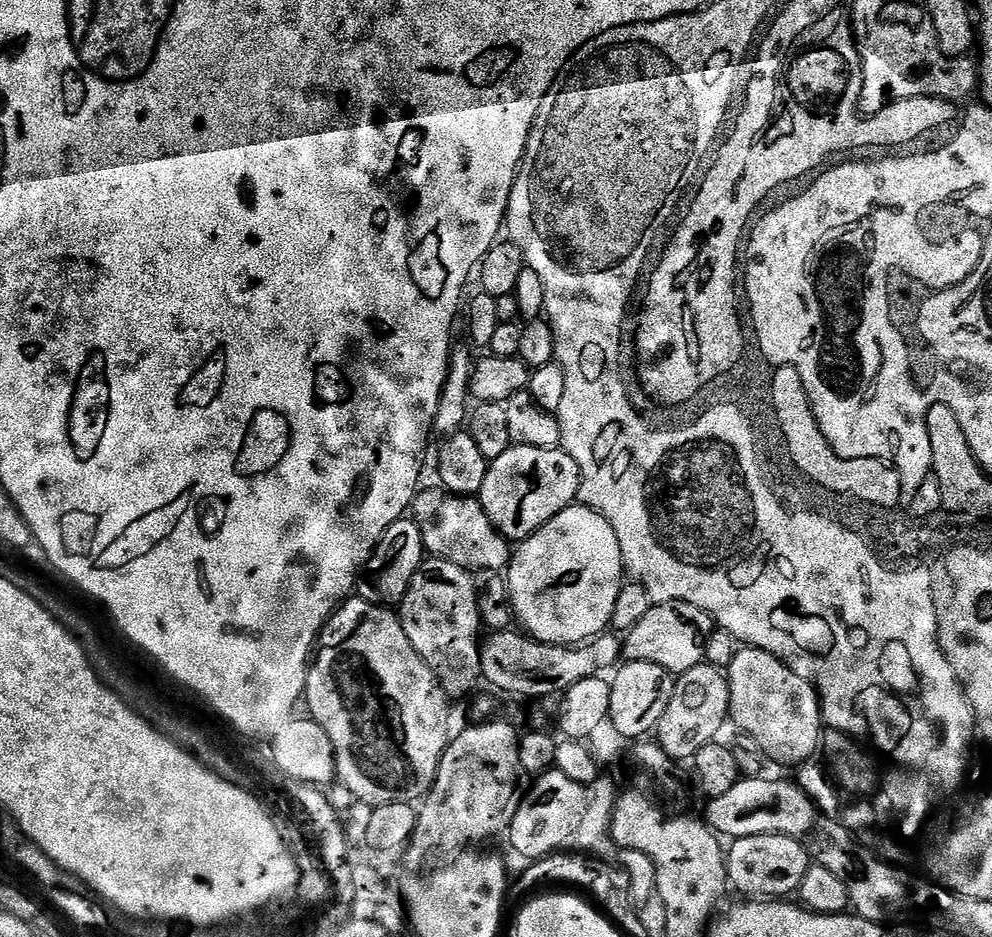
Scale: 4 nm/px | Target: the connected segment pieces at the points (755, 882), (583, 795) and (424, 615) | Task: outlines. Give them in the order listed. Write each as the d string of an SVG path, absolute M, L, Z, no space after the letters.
M790 834L742 837L735 839L730 846L725 861L728 870L728 881L735 891L737 889L746 894L745 897L748 898L784 898L790 892L795 893L799 889L805 874L807 874L807 870L812 865L812 859L807 850L803 848L797 837Z
M549 770L535 777L532 789L523 793L514 822L506 833L507 843L531 860L541 860L565 847L568 837L581 825L588 810L590 794L585 785L566 778L566 774Z
M437 556L425 558L420 569L410 578L410 590L406 590L406 598L398 605L398 615L402 622L402 630L406 630L406 638L410 638L410 646L428 664L428 668L440 682L444 695L471 697L479 684L482 684L480 670L480 649L482 647L482 625L480 622L480 593L473 573L454 562L446 562Z

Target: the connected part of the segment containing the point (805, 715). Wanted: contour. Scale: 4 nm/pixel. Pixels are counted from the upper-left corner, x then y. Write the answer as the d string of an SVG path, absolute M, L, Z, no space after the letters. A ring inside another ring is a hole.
M768 651L745 653L735 653L726 670L731 721L739 731L752 736L760 752L771 761L792 766L797 760L813 759L819 753L824 733L823 712L815 685L806 679L797 680L797 674L780 659L771 659ZM762 659L771 659L771 666L780 672L764 672Z

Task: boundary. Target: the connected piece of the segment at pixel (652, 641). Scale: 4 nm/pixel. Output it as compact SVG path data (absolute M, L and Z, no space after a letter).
M672 602L651 605L646 616L625 635L622 654L627 661L650 661L672 675L703 663L708 637L714 631L714 621L705 611L690 603Z

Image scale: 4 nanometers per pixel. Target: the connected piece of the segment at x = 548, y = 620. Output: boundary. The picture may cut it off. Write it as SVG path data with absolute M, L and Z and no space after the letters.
M576 502L515 545L506 569L506 579L512 615L527 635L547 644L587 644L611 625L614 604L620 588L626 583L618 534L614 534L614 526L606 522L601 512Z

